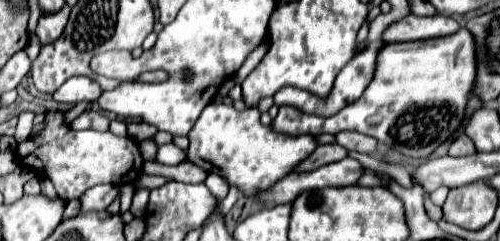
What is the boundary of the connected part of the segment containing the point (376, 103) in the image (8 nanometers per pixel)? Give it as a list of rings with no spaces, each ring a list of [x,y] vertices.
[[[466,28],[444,38],[382,44],[374,78],[358,102],[348,104],[328,118],[302,114],[302,110],[294,110],[294,106],[280,106],[272,126],[284,134],[338,134],[342,130],[356,130],[378,138],[378,142],[404,156],[420,160],[428,158],[456,132],[464,118],[474,80],[474,36]]]

